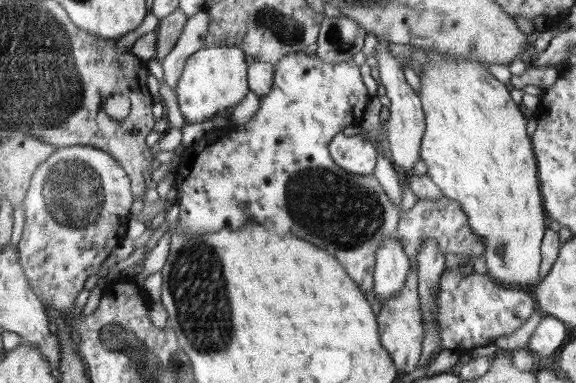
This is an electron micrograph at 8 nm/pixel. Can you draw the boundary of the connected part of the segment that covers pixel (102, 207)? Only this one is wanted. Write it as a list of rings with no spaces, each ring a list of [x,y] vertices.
[[[69,146],[69,148],[57,148],[39,168],[37,172],[33,174],[31,178],[31,184],[29,184],[29,192],[27,192],[27,200],[23,200],[23,208],[25,208],[25,224],[23,224],[23,232],[21,232],[21,238],[17,242],[17,248],[21,250],[21,266],[23,266],[23,274],[29,282],[29,288],[33,290],[33,294],[37,294],[37,298],[41,300],[43,306],[53,306],[55,310],[59,312],[69,312],[73,308],[73,302],[75,302],[75,296],[83,290],[83,282],[93,276],[101,262],[107,258],[107,254],[117,248],[117,244],[121,242],[121,238],[125,236],[125,230],[127,230],[127,214],[129,214],[129,208],[131,208],[131,192],[133,192],[133,186],[131,186],[131,178],[129,174],[125,172],[125,168],[111,156],[107,154],[105,150],[99,150],[99,148],[93,148],[93,146]]]

